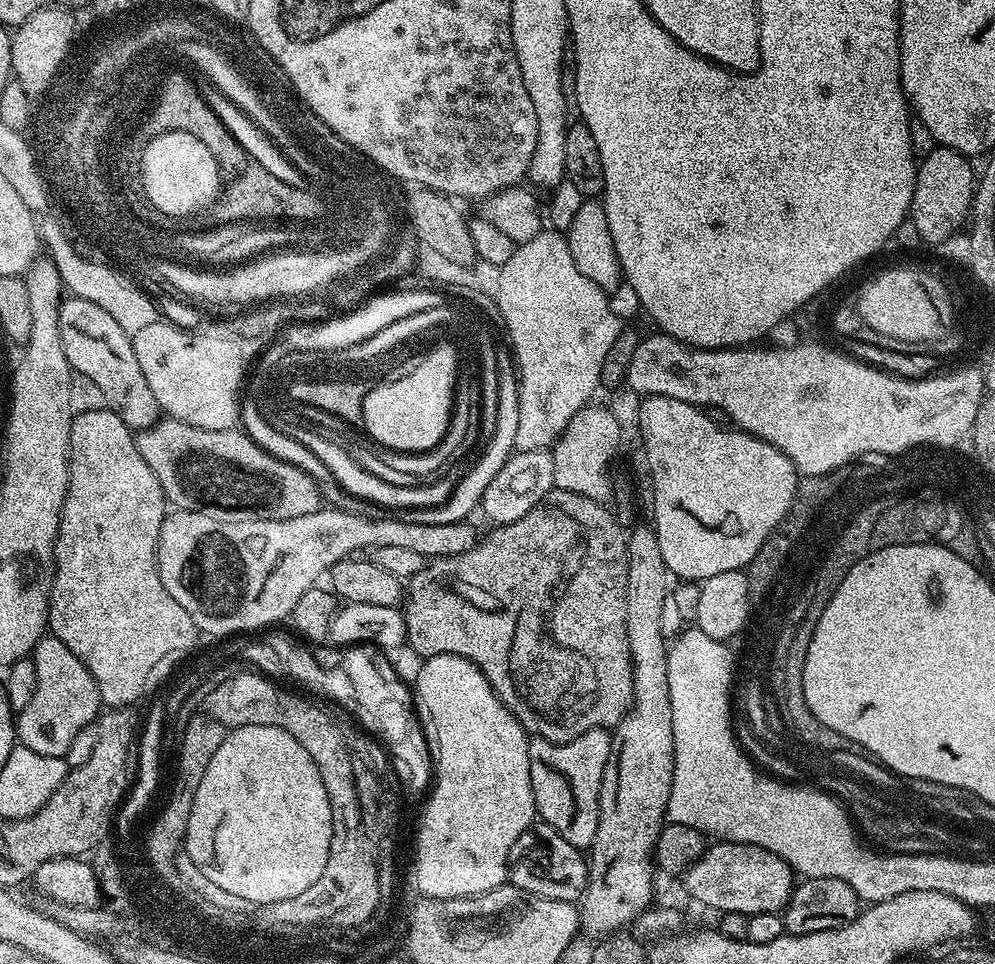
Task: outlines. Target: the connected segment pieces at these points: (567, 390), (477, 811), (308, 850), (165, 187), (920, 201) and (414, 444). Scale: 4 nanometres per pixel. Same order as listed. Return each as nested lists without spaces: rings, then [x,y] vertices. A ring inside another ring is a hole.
[[[542,230],[525,244],[515,245],[515,252],[505,265],[498,268],[494,299],[504,322],[506,335],[515,339],[520,357],[514,361],[520,368],[518,398],[518,434],[514,434],[514,449],[518,452],[538,452],[551,449],[566,430],[570,418],[589,403],[596,388],[601,387],[602,362],[614,338],[622,331],[622,321],[610,308],[609,293],[604,292],[578,270],[567,238],[560,230]]]
[[[438,654],[427,657],[421,664],[424,665],[416,672],[414,712],[424,730],[424,741],[428,745],[428,755],[434,765],[434,779],[431,781],[430,791],[427,793],[429,796],[428,801],[424,804],[424,813],[420,816],[420,829],[416,832],[416,865],[412,868],[412,876],[416,879],[419,895],[430,900],[466,898],[467,896],[486,894],[490,890],[502,886],[509,879],[510,861],[513,859],[512,847],[519,842],[520,835],[531,826],[532,820],[537,819],[534,790],[530,786],[530,754],[528,753],[530,737],[518,722],[518,718],[514,718],[512,711],[498,698],[498,694],[494,694],[490,682],[486,682],[486,676],[482,674],[482,670],[478,670],[478,666],[474,666],[474,662],[470,662],[458,654]]]
[[[247,724],[241,728],[233,728],[228,733],[228,737],[218,746],[214,758],[210,758],[210,766],[206,766],[206,775],[198,786],[198,792],[192,794],[192,809],[190,810],[190,822],[186,830],[183,846],[194,866],[214,882],[222,890],[229,894],[236,894],[243,898],[249,905],[279,902],[283,899],[297,897],[302,890],[307,890],[318,882],[318,877],[322,874],[322,869],[326,866],[326,858],[330,854],[330,838],[332,837],[332,807],[326,798],[326,786],[322,786],[322,774],[318,774],[318,766],[314,766],[314,758],[306,754],[306,749],[302,747],[302,742],[294,738],[294,734],[286,734],[278,726],[254,726]]]
[[[168,132],[166,139],[155,140],[152,148],[146,150],[146,174],[142,181],[142,192],[149,205],[153,204],[164,216],[188,216],[191,212],[199,213],[212,203],[222,187],[222,173],[216,164],[214,154],[206,150],[206,145],[198,142],[194,134]]]
[[[937,146],[930,155],[919,161],[910,219],[918,226],[918,234],[925,245],[941,246],[965,227],[978,179],[977,169],[972,169],[972,164],[973,161],[961,152],[943,146]]]
[[[440,348],[440,352],[436,352],[430,363],[414,374],[414,378],[409,378],[398,386],[390,386],[389,389],[380,388],[370,397],[368,428],[378,438],[378,442],[390,443],[398,450],[416,450],[422,453],[435,447],[442,440],[448,429],[453,406],[453,388],[448,384],[448,362],[452,362],[452,358],[448,356],[452,356],[452,352],[448,352],[448,348]]]

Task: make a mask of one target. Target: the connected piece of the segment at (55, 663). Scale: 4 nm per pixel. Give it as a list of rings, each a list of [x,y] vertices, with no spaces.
[[[51,634],[43,636],[32,649],[30,659],[34,662],[34,670],[38,670],[38,687],[34,690],[30,706],[26,706],[26,710],[22,710],[15,717],[19,747],[34,750],[34,754],[67,757],[70,742],[74,742],[78,730],[89,727],[101,715],[102,705],[98,686],[90,670],[82,666],[78,654],[74,654],[74,650],[70,650],[70,646],[66,646],[66,642],[62,642],[57,636]]]

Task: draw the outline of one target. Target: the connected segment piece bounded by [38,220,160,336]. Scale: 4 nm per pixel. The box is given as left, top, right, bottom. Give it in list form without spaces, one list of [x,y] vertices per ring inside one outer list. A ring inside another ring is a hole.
[[[52,220],[50,224],[45,224],[45,227],[38,231],[40,237],[48,236],[48,241],[44,246],[47,248],[47,251],[50,251],[48,252],[49,259],[52,259],[54,262],[59,277],[63,280],[65,289],[73,297],[94,302],[94,304],[100,306],[100,308],[103,308],[106,312],[109,312],[114,320],[116,320],[117,324],[131,336],[136,335],[138,330],[144,330],[146,326],[150,326],[150,324],[154,324],[160,320],[160,314],[158,314],[155,304],[138,287],[136,287],[138,285],[126,281],[121,276],[108,272],[108,269],[104,269],[99,263],[90,263],[74,258],[72,252],[70,252],[70,248],[68,248],[68,244],[66,244],[66,240],[64,240],[64,236],[62,236],[62,232],[60,232],[60,228],[58,228],[58,226],[52,228]]]

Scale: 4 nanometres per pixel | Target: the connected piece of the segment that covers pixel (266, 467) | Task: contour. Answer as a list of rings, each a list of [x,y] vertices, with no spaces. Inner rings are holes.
[[[161,418],[156,423],[151,424],[149,428],[145,428],[144,431],[135,433],[134,439],[138,446],[138,454],[142,454],[146,466],[150,466],[150,470],[154,470],[154,478],[158,478],[158,486],[162,486],[165,501],[173,509],[182,512],[207,512],[209,510],[220,510],[216,508],[233,508],[236,511],[233,513],[251,514],[257,520],[285,520],[286,518],[302,518],[306,514],[314,514],[322,506],[319,486],[312,480],[310,474],[304,473],[302,469],[295,468],[286,461],[276,460],[269,456],[266,450],[259,448],[243,430],[237,430],[236,428],[202,430],[198,426],[190,426],[181,420]]]

